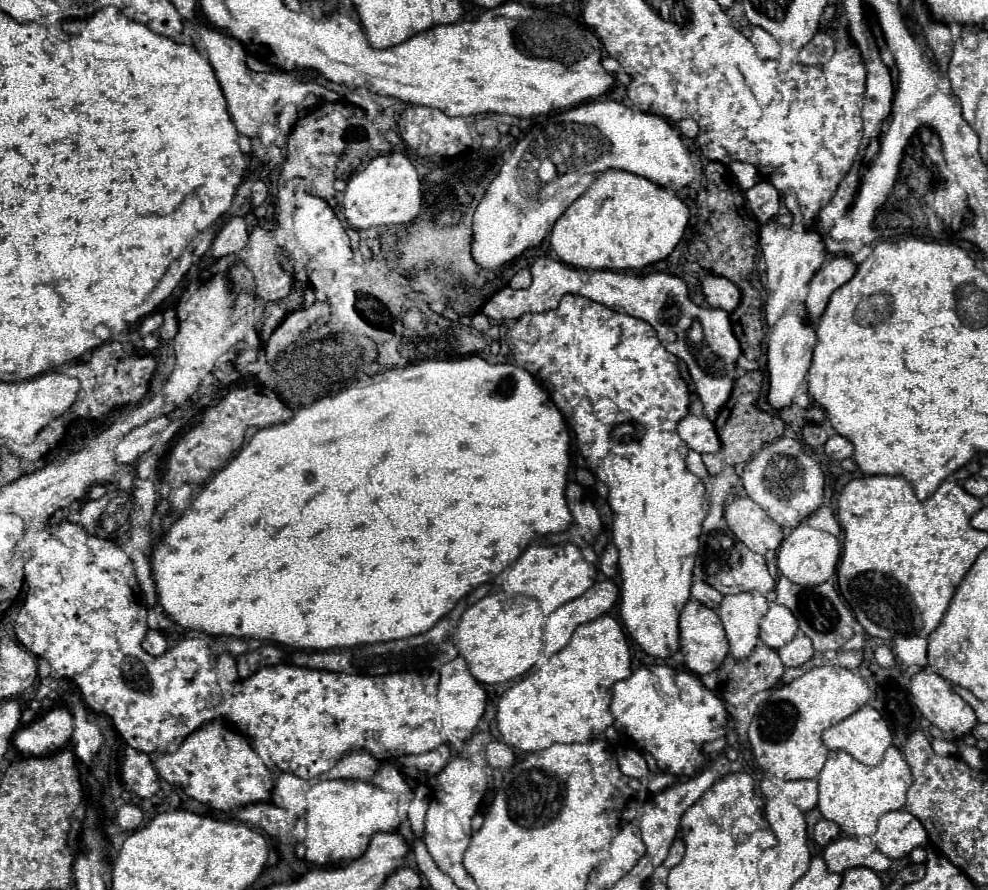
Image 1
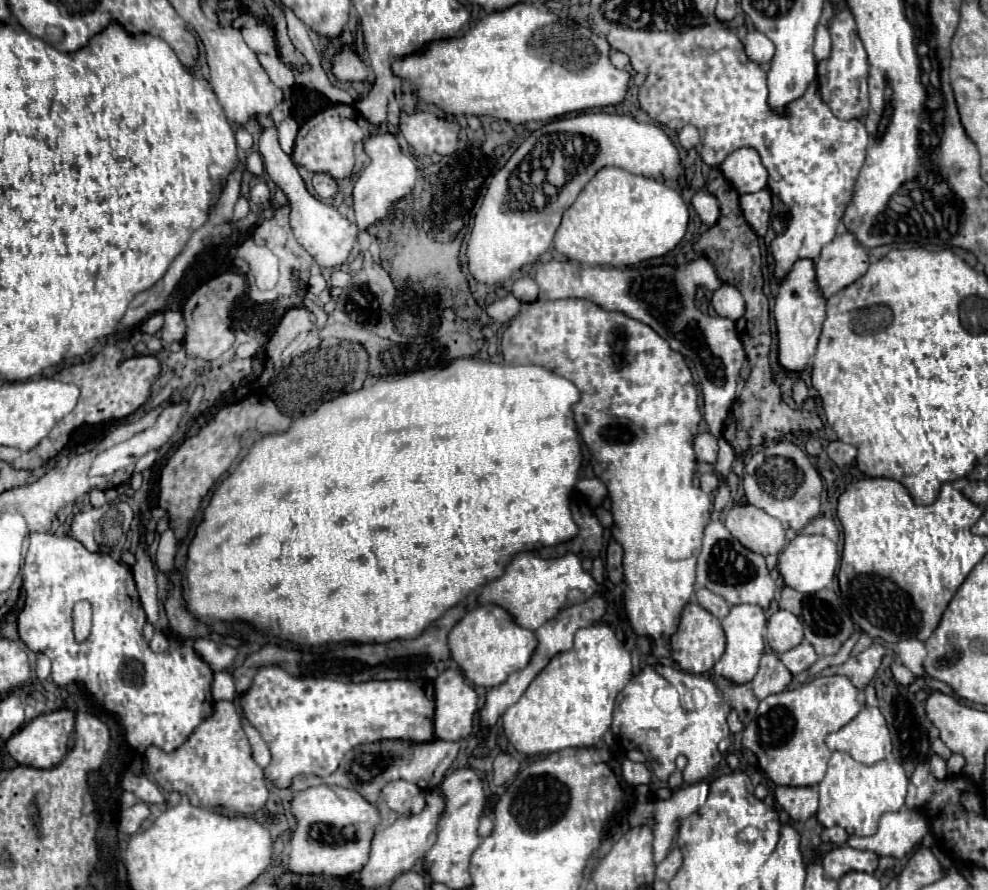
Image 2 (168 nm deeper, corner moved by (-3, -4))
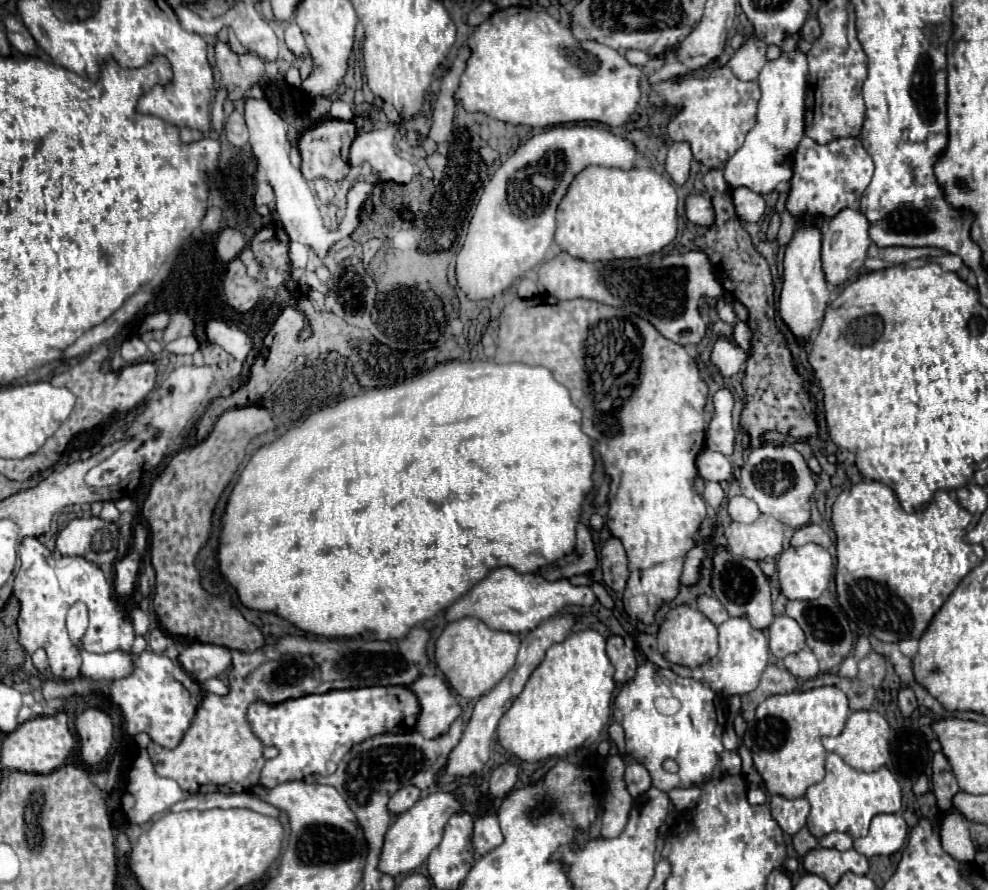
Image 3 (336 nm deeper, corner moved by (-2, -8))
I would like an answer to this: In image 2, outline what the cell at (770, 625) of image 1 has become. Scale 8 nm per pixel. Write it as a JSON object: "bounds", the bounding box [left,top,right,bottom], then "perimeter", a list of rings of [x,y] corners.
{"bounds":[767,611,803,655],"perimeter":[[[775,611],[767,621],[767,643],[781,655],[803,641],[803,625],[791,611]]]}

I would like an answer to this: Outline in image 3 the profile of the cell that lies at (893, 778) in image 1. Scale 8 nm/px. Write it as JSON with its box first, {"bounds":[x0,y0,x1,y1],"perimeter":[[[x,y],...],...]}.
{"bounds":[806,753,902,839],"perimeter":[[[830,753],[826,757],[826,775],[820,783],[814,783],[812,787],[808,787],[806,799],[810,801],[810,807],[812,807],[806,825],[816,839],[832,831],[848,833],[852,839],[864,837],[868,833],[868,825],[874,815],[898,813],[902,807],[900,785],[886,767],[872,773],[862,773],[846,765],[842,757],[838,757],[836,753]]]}

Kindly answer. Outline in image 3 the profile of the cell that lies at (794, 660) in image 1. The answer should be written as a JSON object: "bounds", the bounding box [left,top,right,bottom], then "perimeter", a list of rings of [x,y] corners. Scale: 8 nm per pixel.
{"bounds":[784,649,818,679],"perimeter":[[[802,649],[800,653],[788,655],[784,659],[784,665],[794,677],[800,679],[812,679],[818,675],[818,661],[810,649]]]}

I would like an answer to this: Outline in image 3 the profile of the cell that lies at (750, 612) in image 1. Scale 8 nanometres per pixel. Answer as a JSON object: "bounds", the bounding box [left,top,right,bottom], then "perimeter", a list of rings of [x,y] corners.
{"bounds":[692,617,768,695],"perimeter":[[[732,617],[718,627],[718,655],[708,663],[692,669],[692,677],[720,695],[744,695],[758,687],[760,675],[768,665],[768,639],[762,631],[756,631],[748,619]]]}

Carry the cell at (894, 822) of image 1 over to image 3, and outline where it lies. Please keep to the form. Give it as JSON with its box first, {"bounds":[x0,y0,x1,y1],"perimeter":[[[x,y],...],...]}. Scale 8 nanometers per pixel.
{"bounds":[854,813,908,857],"perimeter":[[[900,813],[876,815],[870,823],[868,835],[854,841],[854,849],[866,857],[892,855],[904,845],[906,837],[908,837],[908,827]]]}

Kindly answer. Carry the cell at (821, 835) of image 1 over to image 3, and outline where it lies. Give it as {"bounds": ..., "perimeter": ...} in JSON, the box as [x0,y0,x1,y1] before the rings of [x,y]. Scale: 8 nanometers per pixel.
{"bounds":[820,833,852,851],"perimeter":[[[828,833],[820,839],[820,847],[834,847],[838,851],[852,849],[852,837],[846,833]]]}

